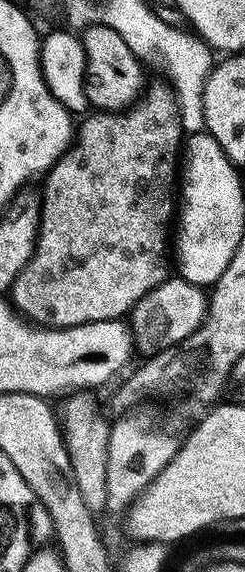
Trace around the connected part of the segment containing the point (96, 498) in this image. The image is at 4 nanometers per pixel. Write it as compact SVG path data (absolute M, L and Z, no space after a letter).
M92 390L82 392L72 392L65 400L63 407L63 416L61 427L63 432L63 443L66 445L66 451L69 453L71 472L75 479L75 484L78 487L78 492L81 493L81 499L86 507L92 513L100 513L106 510L107 501L107 453L109 441L110 422L105 421L99 411L96 395Z

